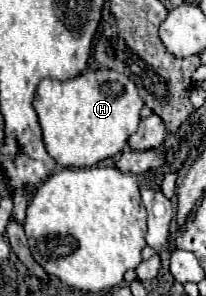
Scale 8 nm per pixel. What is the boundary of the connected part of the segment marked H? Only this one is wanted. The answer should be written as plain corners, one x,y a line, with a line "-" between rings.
93,70
65,82
45,78
37,88
33,106
49,156
65,168
85,168
113,158
123,150
127,138
139,126
143,100
139,98
137,86
125,74

